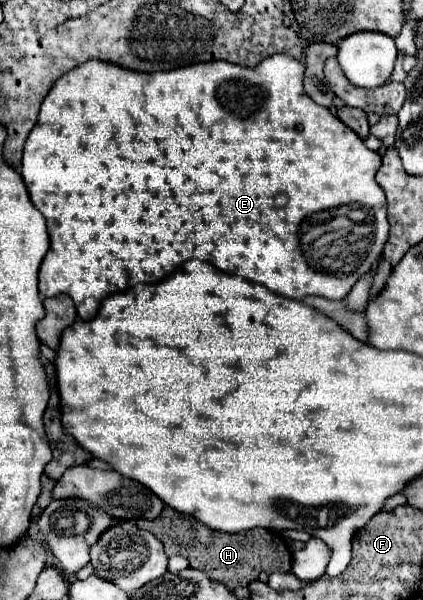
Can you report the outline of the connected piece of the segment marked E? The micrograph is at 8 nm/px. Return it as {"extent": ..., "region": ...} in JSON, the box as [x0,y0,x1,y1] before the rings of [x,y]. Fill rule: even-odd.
{"extent":[21,54,389,320],"region":[[[273,54],[269,58],[265,58],[261,64],[257,64],[255,68],[243,68],[243,66],[237,66],[237,64],[229,64],[229,62],[205,62],[205,64],[193,64],[193,66],[185,66],[185,68],[177,68],[177,70],[171,70],[171,72],[157,72],[157,74],[137,74],[135,70],[125,70],[113,62],[97,62],[97,60],[91,60],[91,62],[85,62],[73,70],[69,70],[69,74],[63,74],[55,84],[53,88],[49,90],[49,94],[45,96],[43,104],[41,104],[41,112],[39,112],[39,118],[37,118],[37,124],[35,128],[29,132],[27,136],[27,142],[25,142],[25,150],[23,150],[23,164],[21,164],[21,176],[25,180],[25,186],[29,190],[29,196],[31,196],[31,202],[37,206],[37,210],[45,216],[47,220],[47,230],[49,230],[49,236],[51,236],[51,248],[47,252],[47,256],[43,258],[41,262],[41,268],[39,268],[39,292],[41,296],[57,296],[57,294],[69,294],[75,302],[75,308],[77,308],[77,314],[83,318],[83,320],[91,320],[95,314],[97,314],[97,308],[101,304],[103,298],[107,298],[109,294],[115,294],[115,292],[123,292],[127,290],[129,286],[133,284],[139,284],[139,282],[157,282],[165,276],[169,276],[177,266],[181,266],[181,262],[187,262],[187,260],[205,260],[209,264],[213,264],[215,268],[227,272],[227,274],[233,274],[233,276],[241,276],[249,282],[257,282],[257,284],[263,284],[267,290],[279,294],[279,296],[285,296],[285,298],[293,298],[293,300],[303,300],[305,296],[309,294],[315,294],[315,296],[323,296],[323,298],[329,298],[329,300],[343,300],[349,290],[353,288],[353,284],[357,282],[357,278],[361,274],[365,274],[371,264],[381,256],[383,252],[383,244],[387,240],[387,234],[389,234],[389,224],[387,224],[387,202],[385,202],[385,194],[381,190],[381,186],[375,182],[375,172],[377,168],[381,166],[381,156],[377,152],[371,152],[361,138],[357,138],[357,134],[353,130],[349,130],[337,116],[333,116],[325,106],[319,106],[315,104],[305,92],[303,92],[303,72],[305,72],[305,66],[299,62],[299,60],[293,60],[291,56],[287,54]],[[347,204],[359,204],[363,206],[363,220],[335,220],[335,208],[339,206],[347,206]]]}

